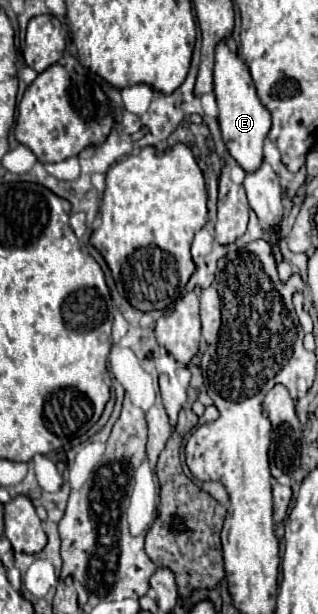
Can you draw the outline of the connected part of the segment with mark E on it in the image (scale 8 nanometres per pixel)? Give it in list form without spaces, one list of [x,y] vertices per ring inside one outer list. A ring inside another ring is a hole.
[[[220,41],[216,45],[214,61],[214,95],[218,103],[218,123],[222,139],[228,147],[228,153],[240,163],[240,167],[244,171],[254,171],[254,167],[262,163],[262,145],[266,133],[270,131],[270,113],[266,111],[266,107],[262,107],[256,95],[248,65],[238,57],[238,53],[232,53],[228,49],[226,41]]]

